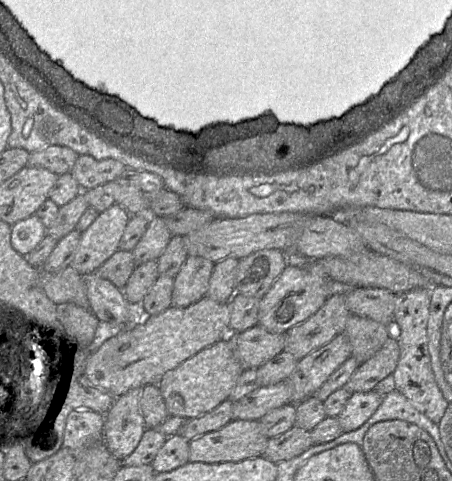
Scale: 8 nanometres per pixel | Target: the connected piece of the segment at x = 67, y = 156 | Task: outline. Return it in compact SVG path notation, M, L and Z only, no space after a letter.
M50 146L44 150L30 153L28 165L51 171L57 176L70 173L78 154L63 146Z

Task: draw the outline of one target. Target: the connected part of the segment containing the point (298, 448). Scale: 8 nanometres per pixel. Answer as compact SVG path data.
M294 425L283 434L269 438L263 456L277 464L300 455L312 445L311 431Z

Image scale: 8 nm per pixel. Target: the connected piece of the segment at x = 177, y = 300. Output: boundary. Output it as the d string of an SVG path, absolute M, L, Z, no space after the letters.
M188 256L174 277L172 306L185 308L206 296L215 263Z

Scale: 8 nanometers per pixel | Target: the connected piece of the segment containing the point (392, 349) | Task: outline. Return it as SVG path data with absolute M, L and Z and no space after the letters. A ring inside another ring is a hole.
M391 335L369 360L360 364L343 386L351 393L374 390L375 386L395 371L400 357L396 335Z

